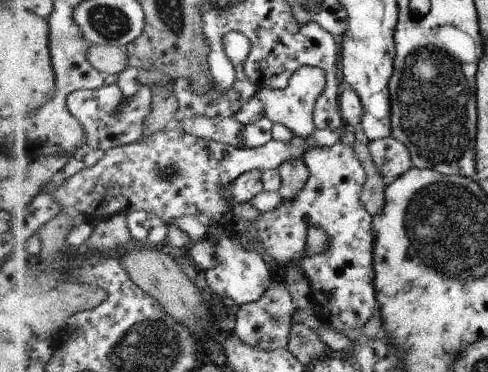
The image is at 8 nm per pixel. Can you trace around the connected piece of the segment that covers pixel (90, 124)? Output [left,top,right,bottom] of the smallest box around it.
[61,83,153,183]

